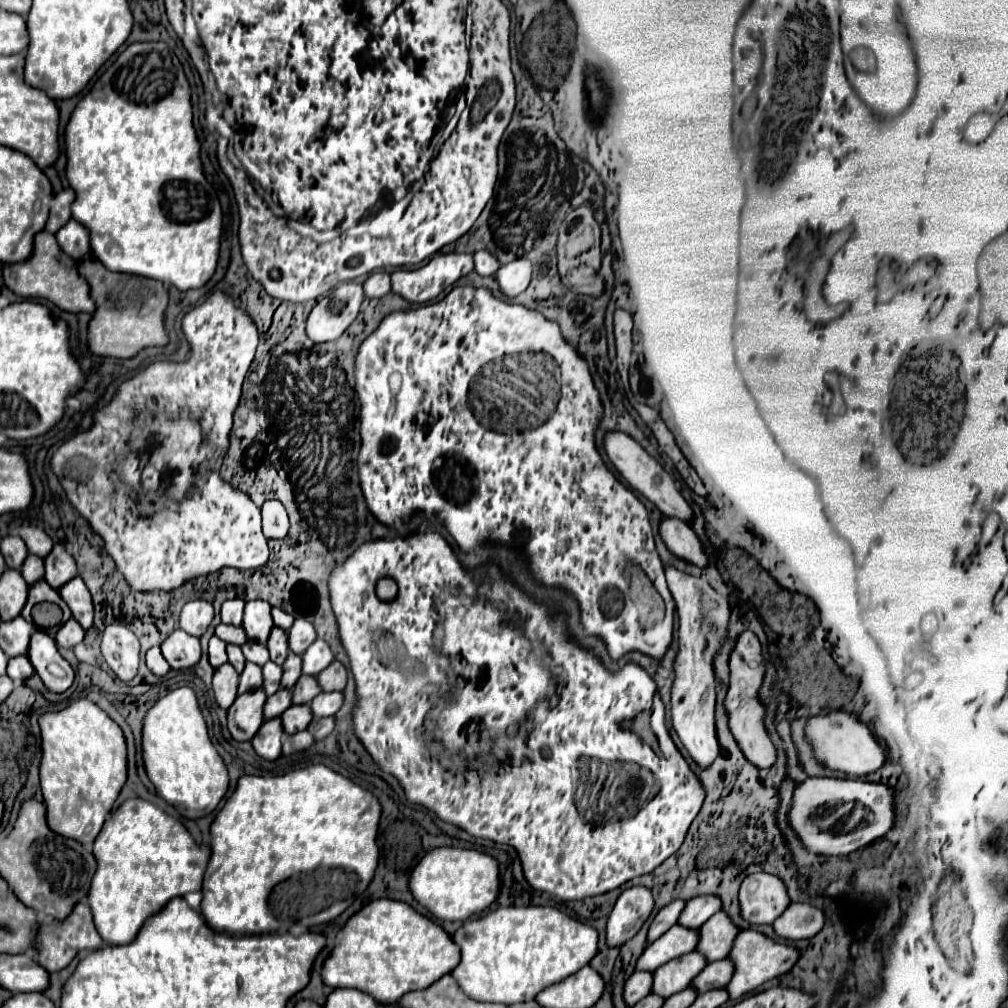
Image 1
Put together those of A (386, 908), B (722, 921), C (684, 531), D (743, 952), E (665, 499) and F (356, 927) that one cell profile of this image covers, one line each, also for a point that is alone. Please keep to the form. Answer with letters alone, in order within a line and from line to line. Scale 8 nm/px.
A F
B
C
D
E

